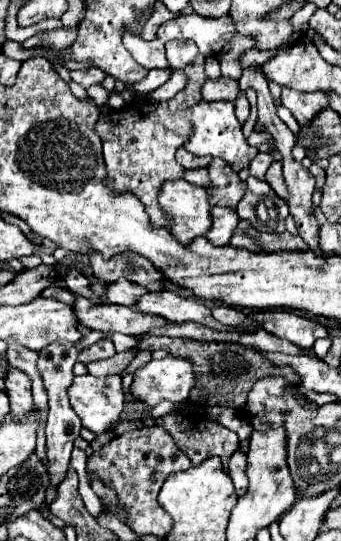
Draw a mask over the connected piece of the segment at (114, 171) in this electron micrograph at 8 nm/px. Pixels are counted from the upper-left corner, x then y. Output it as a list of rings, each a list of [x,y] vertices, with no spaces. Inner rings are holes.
[[[173,40],[166,45],[166,56],[172,70],[184,69],[188,75],[188,85],[174,99],[164,103],[150,103],[132,99],[120,111],[112,111],[106,119],[96,123],[96,133],[102,139],[104,161],[106,161],[106,187],[114,193],[132,191],[144,205],[150,215],[152,227],[172,227],[172,219],[166,217],[164,209],[158,203],[160,187],[166,181],[182,179],[186,167],[176,161],[176,149],[188,139],[192,129],[188,117],[184,117],[184,107],[192,107],[202,101],[202,85],[208,79],[204,73],[204,55],[190,40]]]

